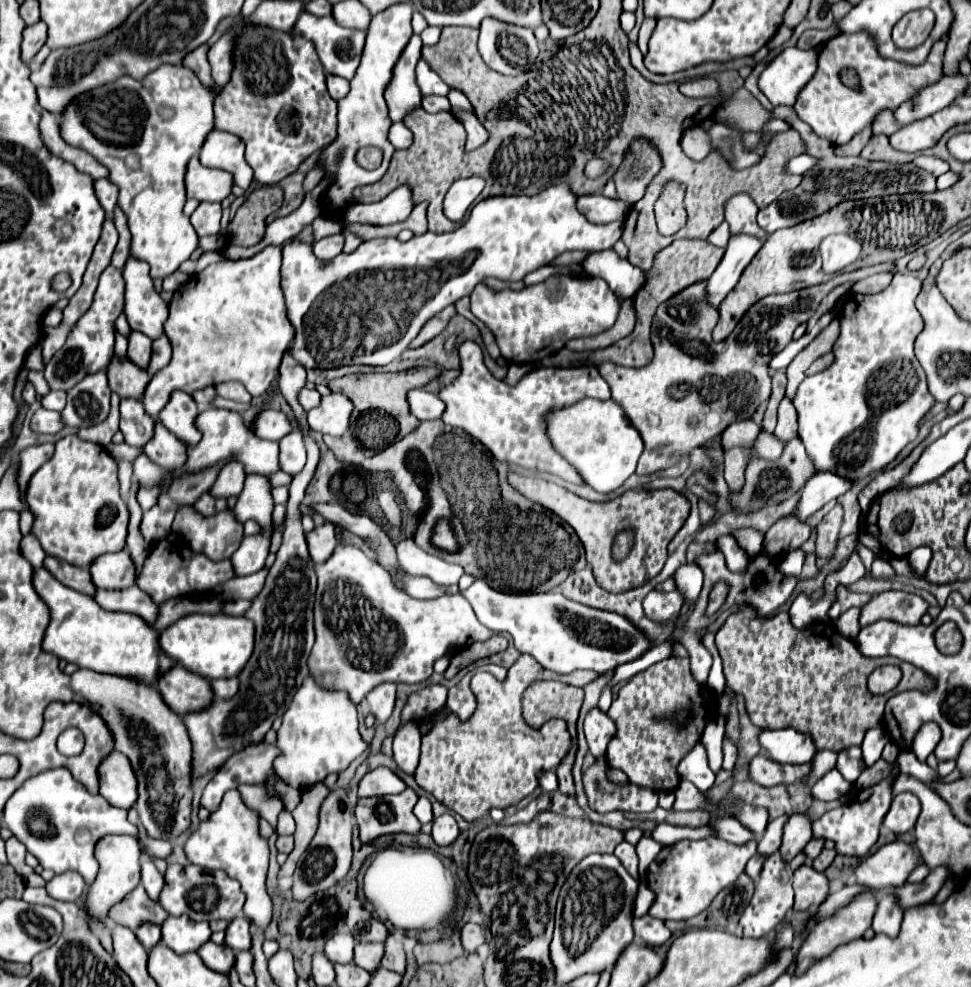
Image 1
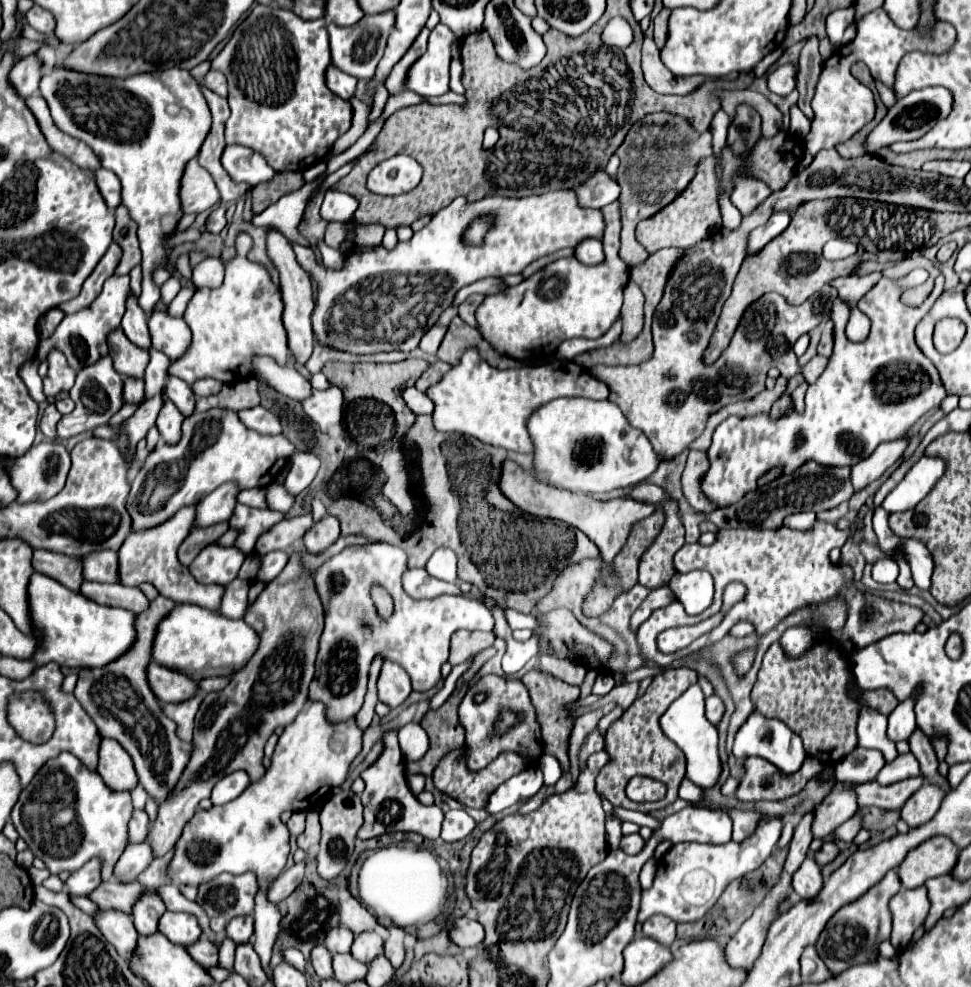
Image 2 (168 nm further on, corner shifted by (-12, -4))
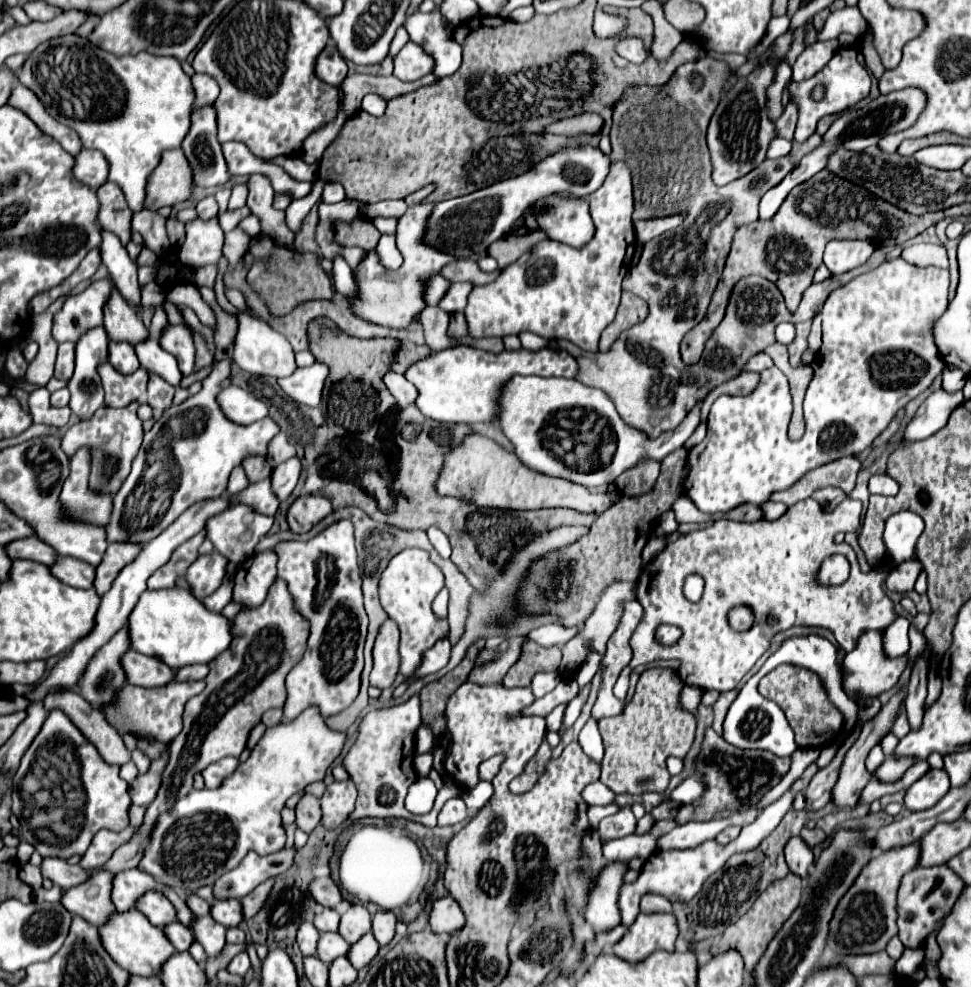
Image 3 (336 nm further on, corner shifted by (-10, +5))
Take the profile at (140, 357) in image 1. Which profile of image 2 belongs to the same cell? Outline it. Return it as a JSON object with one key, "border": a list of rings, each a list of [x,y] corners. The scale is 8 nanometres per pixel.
{"border":[[[130,294],[128,296],[128,304],[126,304],[126,314],[122,318],[122,330],[128,338],[132,338],[132,342],[144,350],[148,350],[152,346],[152,338],[146,326],[146,314],[142,312],[142,308],[138,306],[138,300]]]}

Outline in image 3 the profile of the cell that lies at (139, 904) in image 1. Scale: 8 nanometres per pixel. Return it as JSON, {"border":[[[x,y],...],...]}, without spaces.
{"border":[[[46,857],[42,861],[40,869],[46,879],[50,879],[54,885],[58,885],[62,889],[74,887],[90,877],[90,873],[86,869],[82,869],[80,865],[70,865],[66,859],[56,859],[56,857]]]}

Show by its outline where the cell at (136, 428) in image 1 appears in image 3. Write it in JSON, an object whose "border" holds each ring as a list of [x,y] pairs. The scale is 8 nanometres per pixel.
{"border":[[[110,341],[108,345],[108,361],[118,369],[120,373],[134,373],[134,369],[140,367],[134,347],[126,341]]]}

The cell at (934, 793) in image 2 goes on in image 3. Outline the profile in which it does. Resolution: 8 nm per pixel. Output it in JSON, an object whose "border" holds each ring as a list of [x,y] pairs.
{"border":[[[930,769],[922,779],[918,779],[908,791],[906,791],[906,809],[910,811],[924,811],[936,805],[938,799],[942,799],[950,791],[948,773],[944,769]]]}

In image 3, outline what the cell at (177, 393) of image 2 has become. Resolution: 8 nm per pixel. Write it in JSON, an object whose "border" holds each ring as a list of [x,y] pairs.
{"border":[[[150,339],[148,341],[142,341],[138,343],[136,347],[136,355],[138,355],[138,361],[144,369],[150,369],[154,373],[158,373],[162,379],[166,379],[170,385],[178,387],[180,379],[182,379],[182,373],[174,361],[174,357],[170,353],[166,353],[160,343],[156,339]]]}

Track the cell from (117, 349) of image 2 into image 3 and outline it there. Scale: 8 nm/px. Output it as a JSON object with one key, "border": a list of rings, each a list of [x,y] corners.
{"border":[[[112,285],[110,301],[106,301],[104,309],[104,329],[112,341],[128,341],[136,345],[148,337],[148,329],[136,311],[122,299],[116,285]]]}

